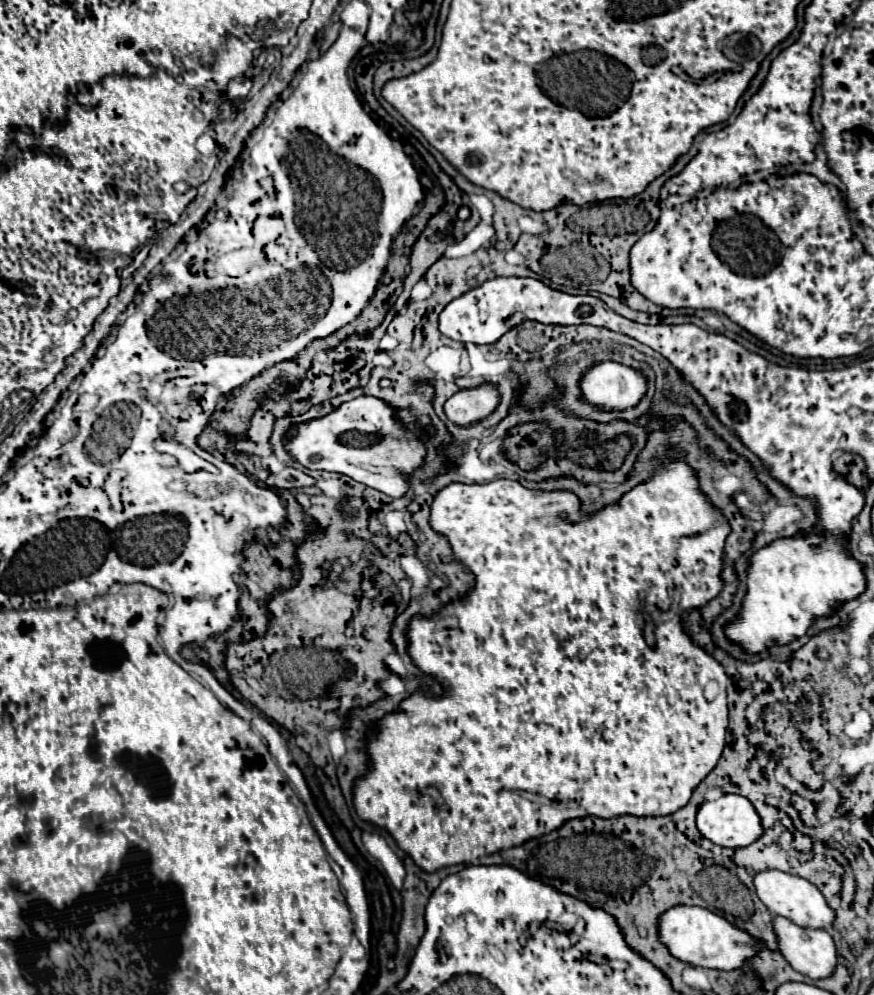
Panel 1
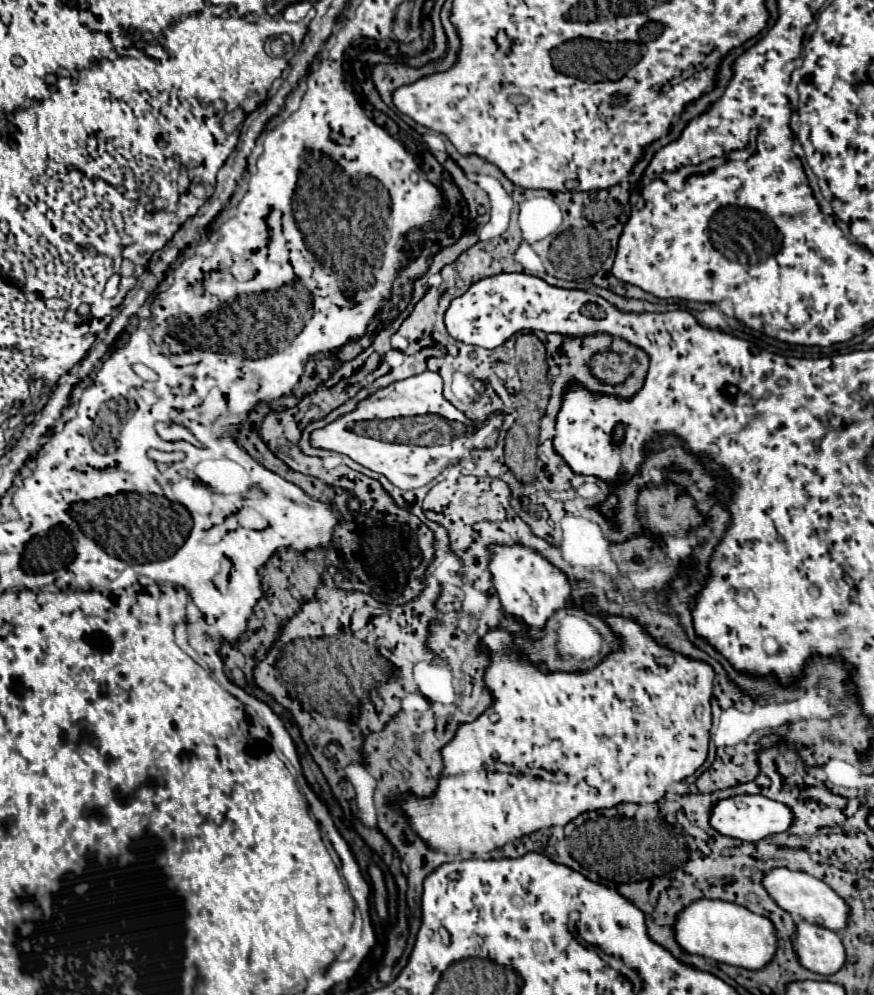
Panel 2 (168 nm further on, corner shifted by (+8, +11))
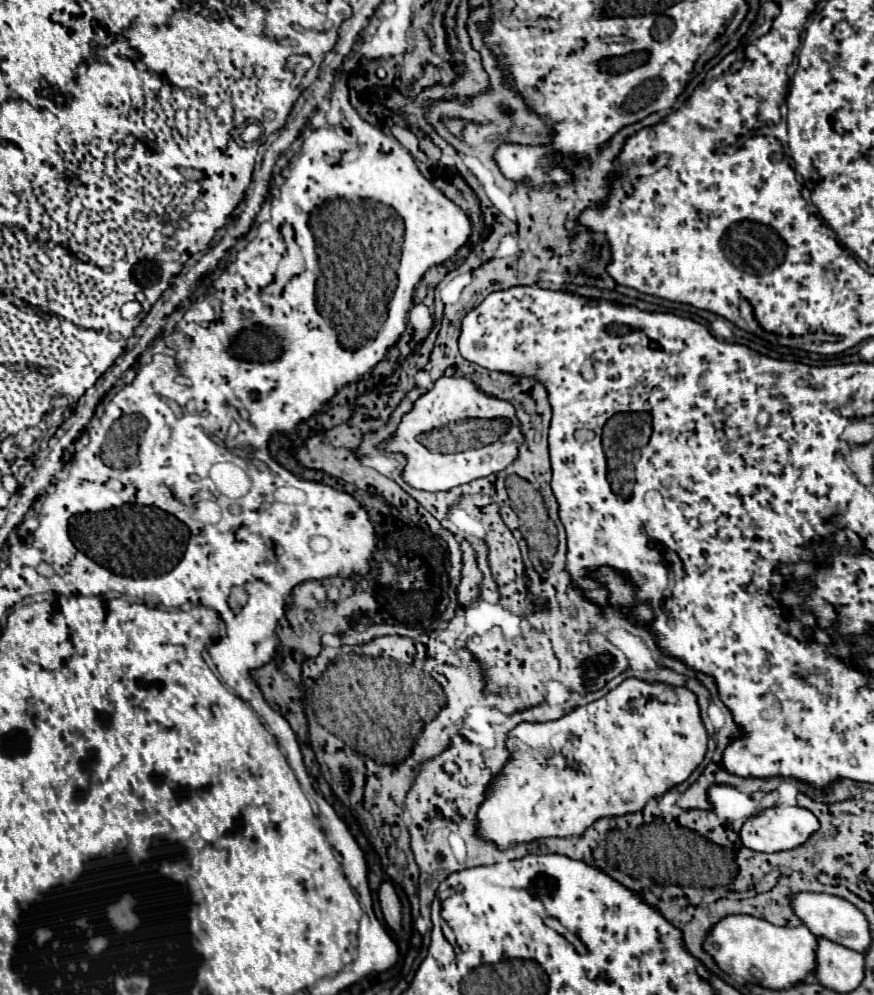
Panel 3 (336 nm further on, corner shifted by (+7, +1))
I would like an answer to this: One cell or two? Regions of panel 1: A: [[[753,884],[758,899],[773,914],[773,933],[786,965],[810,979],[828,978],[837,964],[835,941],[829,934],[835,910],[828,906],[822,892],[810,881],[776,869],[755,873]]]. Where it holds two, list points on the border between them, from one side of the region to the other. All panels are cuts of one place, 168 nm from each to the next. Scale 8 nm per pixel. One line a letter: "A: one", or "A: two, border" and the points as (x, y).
A: two, border (773, 916), (785, 916), (800, 926), (828, 930)

